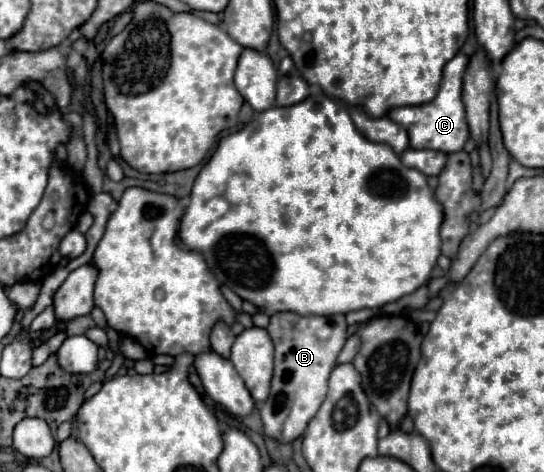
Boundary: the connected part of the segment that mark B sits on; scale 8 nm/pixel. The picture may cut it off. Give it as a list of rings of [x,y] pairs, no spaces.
[[[275,313],[271,315],[267,331],[275,345],[275,373],[271,381],[271,395],[259,405],[259,415],[267,437],[277,443],[291,443],[305,433],[309,419],[317,413],[323,397],[327,395],[327,379],[335,367],[339,349],[345,345],[347,323],[343,315],[299,317],[297,313]]]

